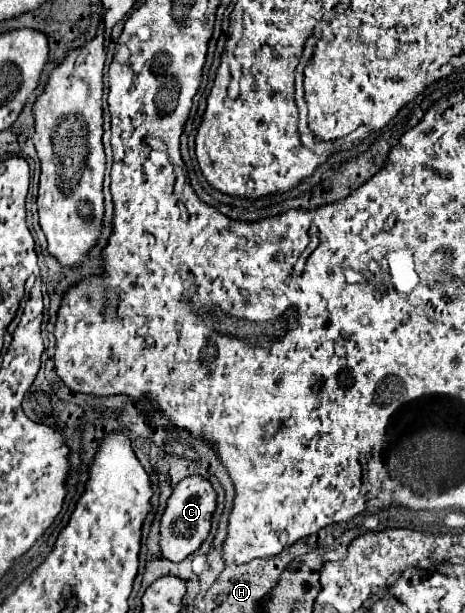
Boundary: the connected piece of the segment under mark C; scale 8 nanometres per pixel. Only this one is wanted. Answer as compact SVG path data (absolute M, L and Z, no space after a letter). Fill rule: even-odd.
M190 475L182 479L174 487L174 493L168 499L168 507L160 521L162 555L178 563L178 561L184 561L188 555L196 553L210 533L214 511L216 511L216 491L212 489L212 483L200 475Z

